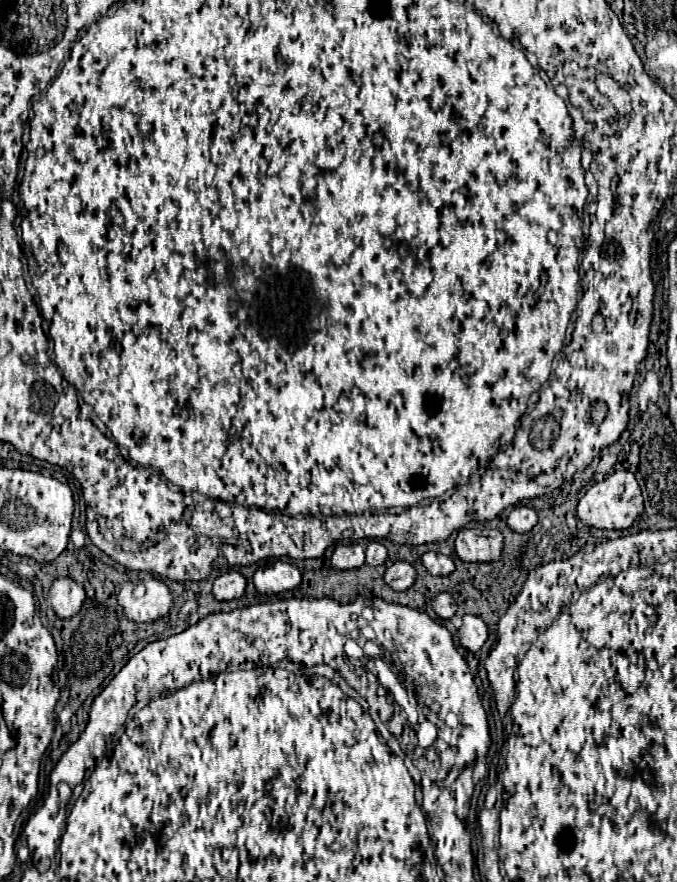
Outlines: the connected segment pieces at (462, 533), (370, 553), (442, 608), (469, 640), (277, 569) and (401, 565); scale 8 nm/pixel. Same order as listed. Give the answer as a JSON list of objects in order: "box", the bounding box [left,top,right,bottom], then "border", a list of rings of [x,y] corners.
[{"box":[455,530,503,562],"border":[[[459,530],[455,538],[455,554],[463,562],[491,562],[499,560],[503,548],[503,534],[499,530]]]},{"box":[365,542,387,566],"border":[[[369,542],[367,548],[365,548],[365,556],[367,556],[367,564],[369,566],[379,566],[387,560],[387,550],[381,542]]]},{"box":[433,592,457,620],"border":[[[441,592],[441,594],[435,596],[435,600],[433,600],[433,612],[435,612],[439,618],[445,618],[445,620],[447,620],[447,618],[453,618],[455,610],[457,610],[457,606],[455,606],[451,594]]]},{"box":[459,616,487,652],"border":[[[463,616],[463,624],[459,628],[459,642],[463,648],[471,652],[479,652],[487,640],[487,626],[479,616]]]},{"box":[253,560,301,594],"border":[[[273,560],[267,566],[257,568],[253,576],[253,584],[261,594],[281,594],[285,590],[293,590],[301,582],[301,572],[297,566],[281,560]]]},{"box":[383,562,417,590],"border":[[[395,562],[395,564],[391,564],[387,568],[385,576],[383,576],[385,584],[389,588],[393,588],[393,590],[407,590],[407,588],[411,588],[415,578],[417,578],[417,572],[415,572],[415,568],[409,562]]]}]

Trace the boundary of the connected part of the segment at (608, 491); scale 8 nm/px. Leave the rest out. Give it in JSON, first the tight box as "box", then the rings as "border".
{"box":[577,470,643,530],"border":[[[629,470],[613,472],[611,476],[593,484],[577,504],[577,516],[583,524],[593,526],[593,528],[607,528],[607,530],[625,530],[625,528],[629,528],[641,512],[643,512],[641,488],[635,480],[633,472],[629,472]]]}

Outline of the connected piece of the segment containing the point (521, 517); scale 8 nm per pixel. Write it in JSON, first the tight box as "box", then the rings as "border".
{"box":[507,506,537,532],"border":[[[515,506],[507,518],[507,526],[513,532],[529,532],[537,524],[537,512],[527,506]]]}

